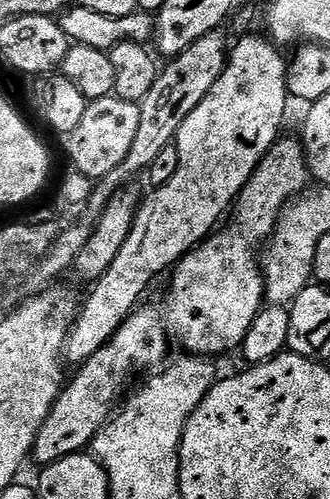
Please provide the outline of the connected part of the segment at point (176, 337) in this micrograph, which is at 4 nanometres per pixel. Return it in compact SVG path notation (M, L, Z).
M287 138L277 140L254 170L248 185L236 197L227 223L219 230L213 231L204 243L196 245L192 251L186 253L175 268L171 269L172 281L169 282L168 293L161 298L160 305L155 308L154 305L148 304L149 302L141 303L125 318L124 325L104 343L102 350L98 350L98 354L94 354L86 363L75 369L76 377L73 380L71 377L61 388L60 396L54 402L46 422L42 422L38 430L31 459L37 460L40 466L47 466L67 456L83 453L91 445L93 438L112 419L113 409L121 403L120 395L123 394L124 387L131 382L132 375L135 372L147 373L165 363L168 340L181 344L185 353L205 358L217 358L216 356L222 355L223 352L232 352L235 348L237 351L243 345L246 330L250 330L250 322L254 322L266 298L266 281L262 275L262 246L271 240L272 232L280 220L280 213L284 211L289 200L299 196L309 184L308 159L304 157L301 141Z

